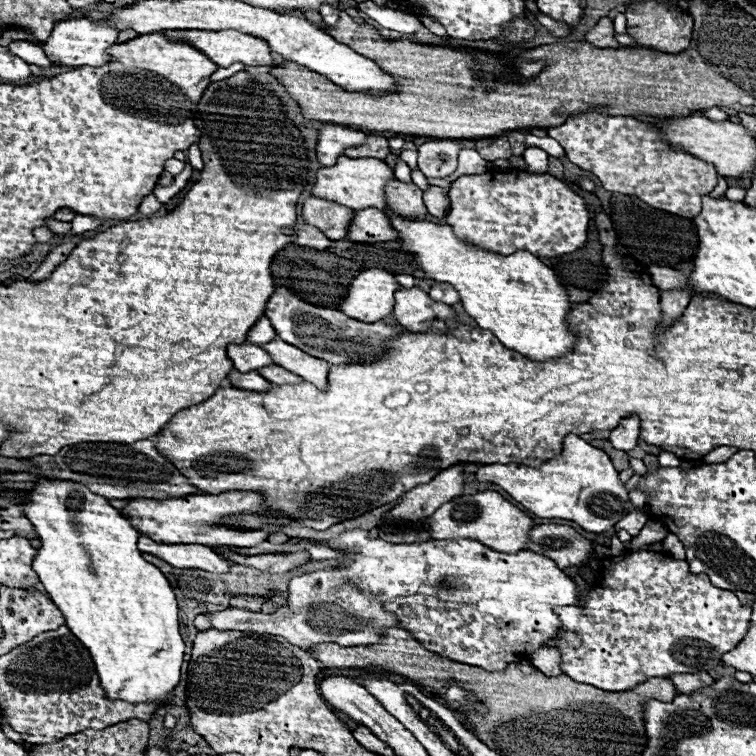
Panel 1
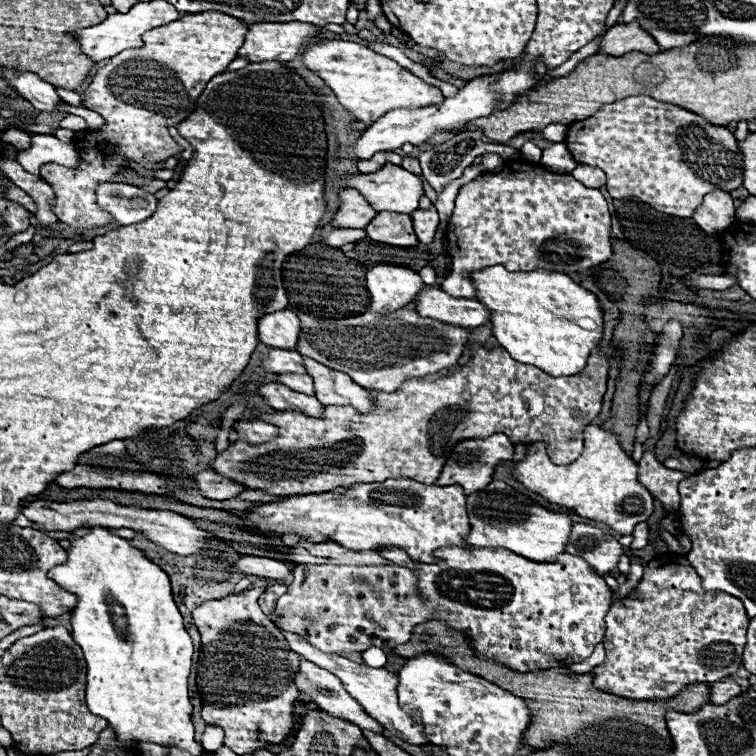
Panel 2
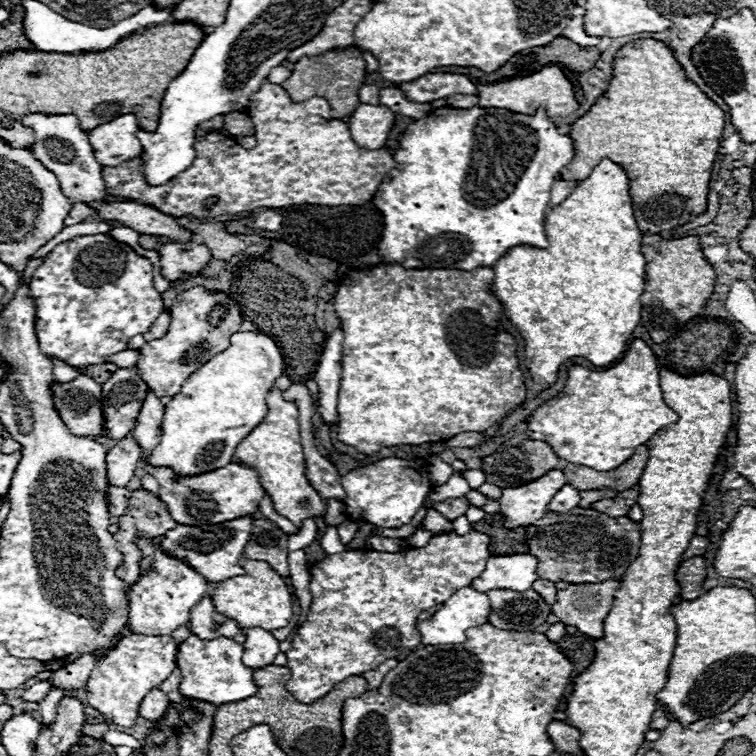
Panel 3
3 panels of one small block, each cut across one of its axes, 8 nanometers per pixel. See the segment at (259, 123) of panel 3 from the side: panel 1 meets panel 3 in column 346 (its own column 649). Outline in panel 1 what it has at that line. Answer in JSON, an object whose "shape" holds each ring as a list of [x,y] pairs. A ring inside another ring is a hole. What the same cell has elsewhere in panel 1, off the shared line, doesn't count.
{"shape":[[[584,112],[578,116],[568,118],[562,126],[550,128],[548,136],[560,142],[560,146],[566,150],[566,156],[572,164],[592,172],[602,186],[608,192],[620,192],[620,194],[634,194],[642,202],[650,204],[652,208],[666,210],[670,214],[692,218],[700,212],[700,200],[704,194],[712,192],[716,186],[716,168],[706,162],[698,162],[694,156],[672,150],[666,142],[660,140],[660,132],[654,130],[650,124],[640,122],[630,116],[606,116],[596,112]]]}

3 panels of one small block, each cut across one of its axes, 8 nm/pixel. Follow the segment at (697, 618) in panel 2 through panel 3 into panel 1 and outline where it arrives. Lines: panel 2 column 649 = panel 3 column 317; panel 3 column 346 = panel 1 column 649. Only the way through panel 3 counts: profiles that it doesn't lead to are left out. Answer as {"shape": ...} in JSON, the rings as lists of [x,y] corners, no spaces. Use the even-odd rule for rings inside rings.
{"shape":[[[648,550],[604,559],[600,564],[598,584],[580,598],[580,604],[556,608],[556,614],[560,616],[560,632],[552,638],[552,646],[560,652],[562,672],[572,680],[606,692],[624,692],[648,678],[708,672],[720,664],[724,652],[736,648],[746,636],[752,604],[744,606],[742,600],[736,600],[734,592],[712,586],[708,576],[692,574],[684,560],[674,560]]]}

